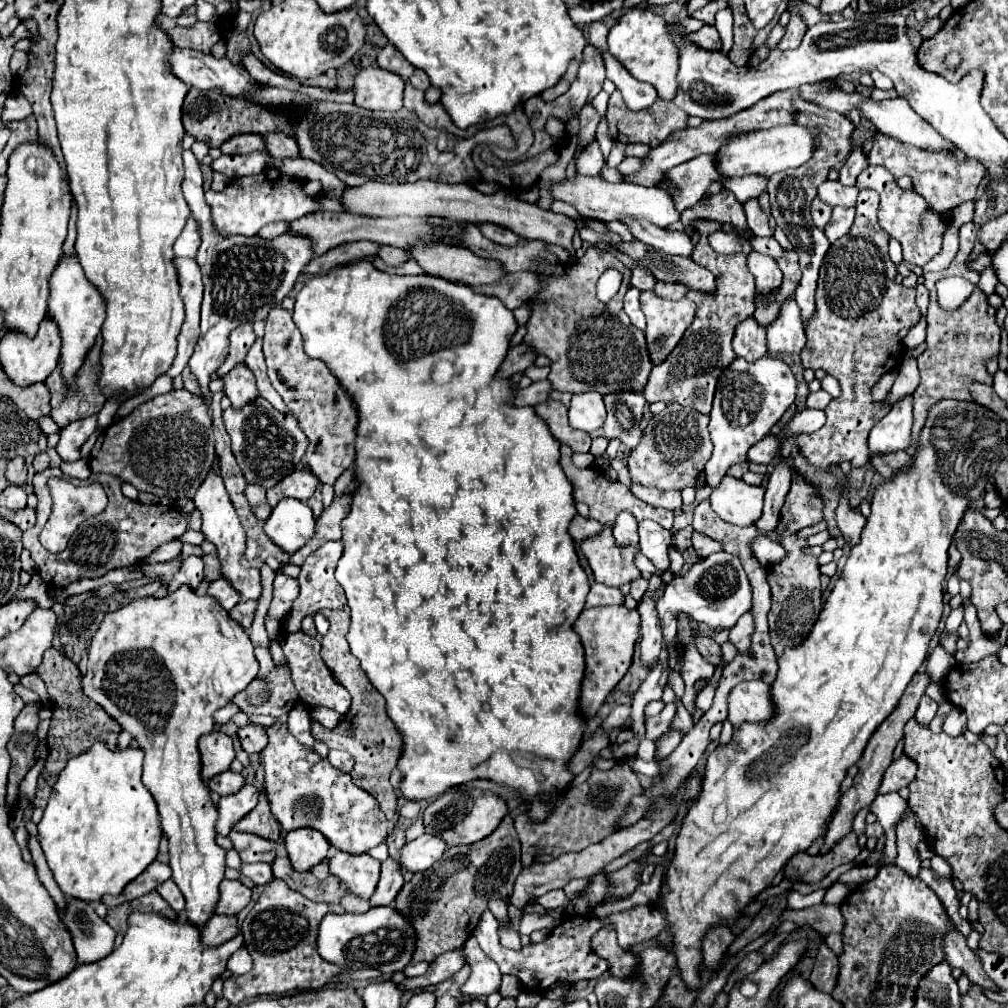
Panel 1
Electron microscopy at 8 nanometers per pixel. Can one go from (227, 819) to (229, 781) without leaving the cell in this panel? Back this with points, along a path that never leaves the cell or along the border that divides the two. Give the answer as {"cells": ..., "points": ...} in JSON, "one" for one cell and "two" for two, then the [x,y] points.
{"cells":"two","points":[[221,796],[232,795],[233,793],[237,793],[237,791],[239,791],[239,789],[242,789],[243,785],[246,784]]}

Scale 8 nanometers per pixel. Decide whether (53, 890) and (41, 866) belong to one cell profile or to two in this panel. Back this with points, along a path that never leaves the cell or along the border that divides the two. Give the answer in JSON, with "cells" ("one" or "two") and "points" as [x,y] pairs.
{"cells":"one","points":[[46,878]]}

